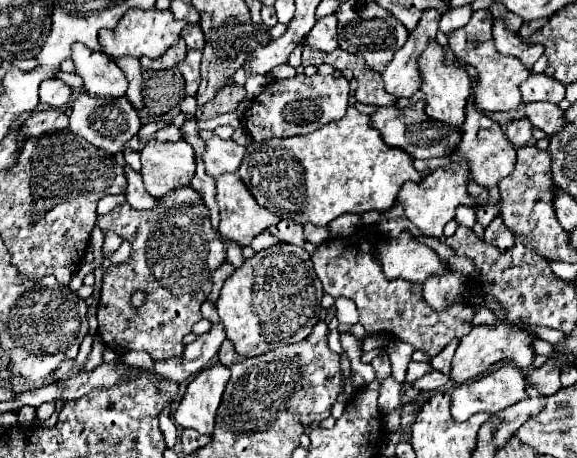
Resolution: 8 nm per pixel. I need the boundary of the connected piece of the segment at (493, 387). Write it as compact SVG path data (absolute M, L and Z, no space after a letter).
M511 362L501 364L497 370L489 372L487 376L479 378L479 380L469 380L465 384L459 384L453 392L451 392L451 416L457 422L463 422L467 418L471 418L477 412L487 412L487 414L499 414L501 410L505 410L507 406L527 398L525 392L525 372L521 368L517 368Z

